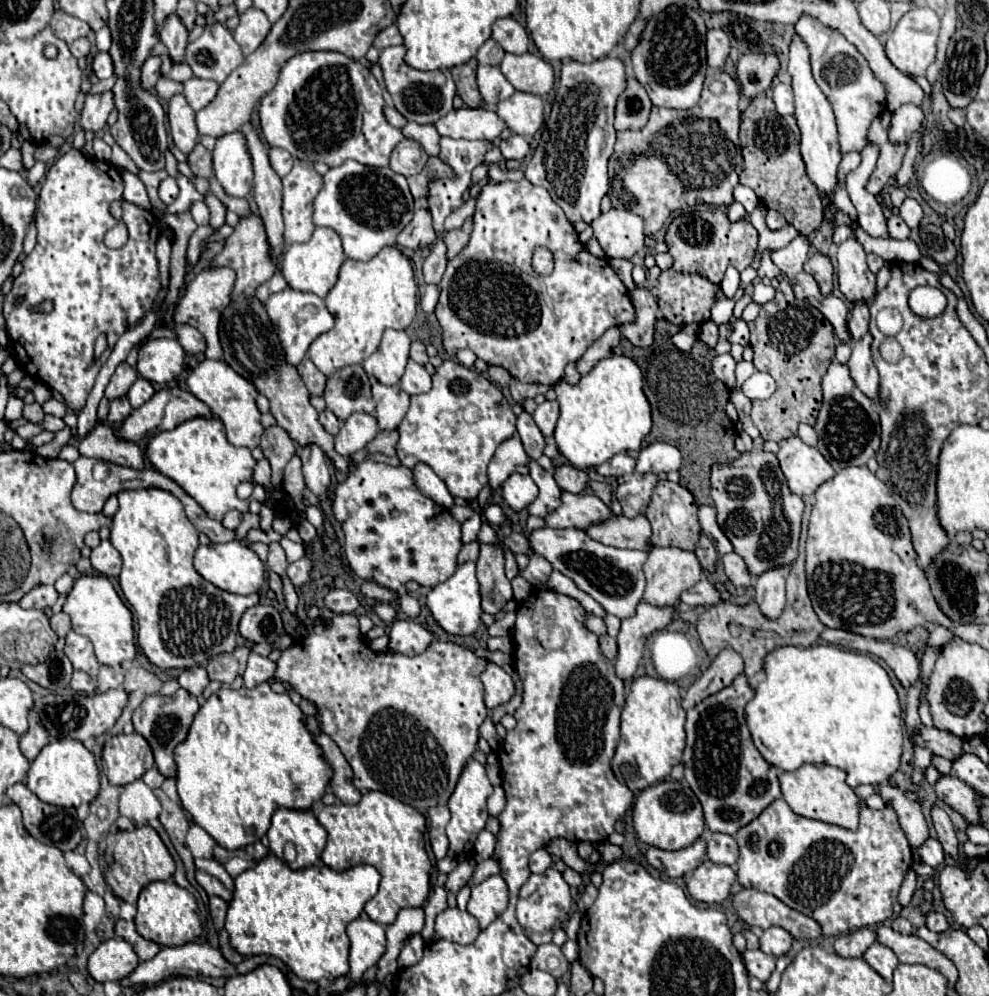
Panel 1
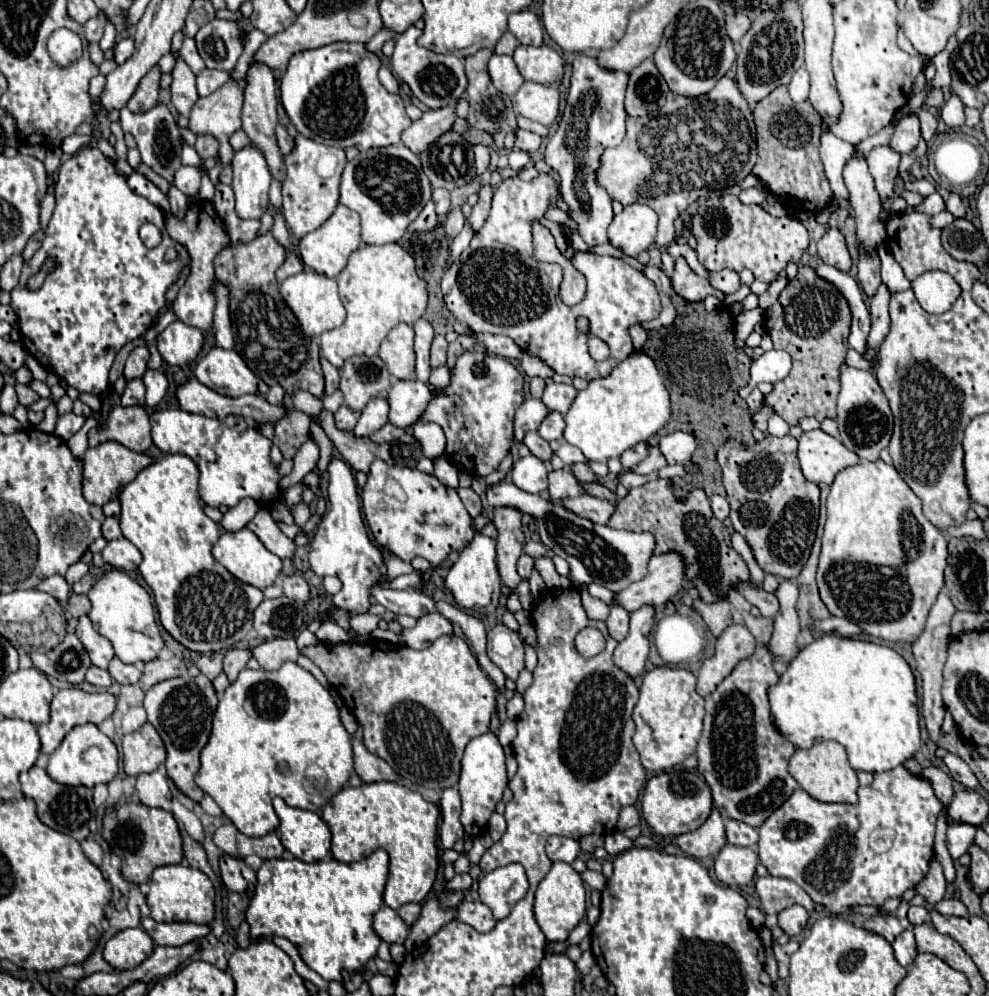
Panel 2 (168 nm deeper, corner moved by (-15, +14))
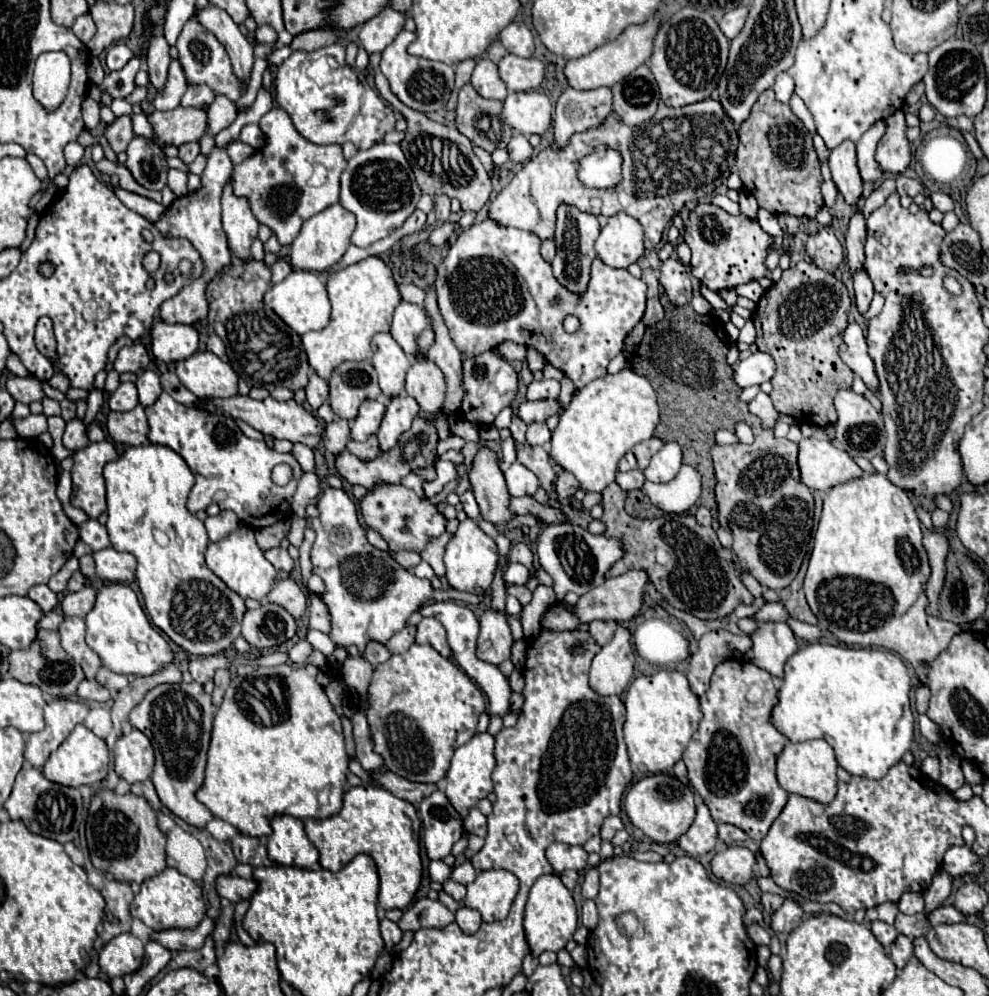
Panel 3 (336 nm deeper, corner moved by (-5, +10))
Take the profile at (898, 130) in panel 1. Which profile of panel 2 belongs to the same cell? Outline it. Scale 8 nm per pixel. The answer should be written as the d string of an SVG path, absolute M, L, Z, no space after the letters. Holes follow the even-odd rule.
M906 115L900 119L894 137L890 139L890 147L898 153L912 151L920 141L920 119L918 115Z

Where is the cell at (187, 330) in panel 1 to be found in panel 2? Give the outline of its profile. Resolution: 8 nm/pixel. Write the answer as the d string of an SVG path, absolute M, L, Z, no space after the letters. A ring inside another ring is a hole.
M192 201L192 205L188 207L188 215L184 221L178 221L176 217L168 217L166 219L166 229L168 229L168 235L182 243L190 257L192 257L192 273L190 277L186 279L186 285L180 289L176 301L172 303L172 311L178 315L178 319L190 327L196 327L196 329L210 329L212 327L212 317L214 317L214 295L210 293L210 287L212 287L212 281L214 281L214 257L216 253L230 243L230 237L226 233L226 227L222 223L222 219L214 213L212 209L212 203L208 201Z

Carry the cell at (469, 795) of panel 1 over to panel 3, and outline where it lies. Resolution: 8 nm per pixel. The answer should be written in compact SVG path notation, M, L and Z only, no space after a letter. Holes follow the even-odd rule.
M476 733L466 745L454 751L450 769L446 773L446 795L452 807L466 817L470 807L476 807L480 799L484 799L492 791L492 771L496 767L494 759L494 737L490 733Z

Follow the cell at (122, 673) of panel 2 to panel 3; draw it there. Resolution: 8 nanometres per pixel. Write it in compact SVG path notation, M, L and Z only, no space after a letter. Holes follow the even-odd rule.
M102 667L98 673L96 673L96 681L100 685L104 685L106 689L116 689L116 691L122 691L126 685L128 685L128 679L124 675L118 675L118 673L112 673L110 669Z

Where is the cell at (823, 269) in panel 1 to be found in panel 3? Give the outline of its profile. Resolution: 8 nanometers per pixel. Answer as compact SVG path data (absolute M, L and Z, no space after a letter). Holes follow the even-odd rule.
M820 227L820 231L808 239L806 253L810 255L812 263L824 271L834 271L844 259L844 249L832 227Z

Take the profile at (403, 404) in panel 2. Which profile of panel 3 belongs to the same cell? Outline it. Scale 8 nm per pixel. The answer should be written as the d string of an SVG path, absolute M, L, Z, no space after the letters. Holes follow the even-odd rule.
M398 395L394 399L390 399L386 415L382 419L382 425L376 433L378 437L378 445L380 451L392 449L398 441L398 437L410 429L412 419L420 413L418 403L410 397L410 395Z

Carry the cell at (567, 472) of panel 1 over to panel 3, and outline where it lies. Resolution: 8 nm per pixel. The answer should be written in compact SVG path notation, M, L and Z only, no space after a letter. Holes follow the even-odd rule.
M562 471L562 473L556 477L556 481L554 481L554 489L556 489L558 499L564 501L564 499L570 499L570 497L578 491L578 481L576 481L576 477L574 477L572 473Z

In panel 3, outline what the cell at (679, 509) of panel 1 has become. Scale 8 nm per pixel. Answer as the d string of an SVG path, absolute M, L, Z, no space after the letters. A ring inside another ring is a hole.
M610 483L602 491L602 521L608 525L604 537L620 539L624 545L624 557L610 567L606 573L608 579L618 577L628 569L644 569L648 573L648 581L672 607L706 621L728 617L740 603L754 603L754 597L740 579L734 553L720 545L712 527L698 525L692 515L670 515L666 519L640 521L626 513L624 501L626 491L622 491L618 483Z

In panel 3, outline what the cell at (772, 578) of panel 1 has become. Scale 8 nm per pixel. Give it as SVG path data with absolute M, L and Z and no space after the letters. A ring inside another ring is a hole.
M762 623L752 635L752 643L752 649L744 653L744 659L782 679L786 659L798 651L792 629L786 623Z

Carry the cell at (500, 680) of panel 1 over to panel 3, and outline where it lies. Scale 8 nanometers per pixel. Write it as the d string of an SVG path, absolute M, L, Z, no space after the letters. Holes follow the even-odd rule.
M486 609L480 615L480 635L478 635L478 657L482 661L500 665L510 659L512 649L512 633L508 619L502 611Z

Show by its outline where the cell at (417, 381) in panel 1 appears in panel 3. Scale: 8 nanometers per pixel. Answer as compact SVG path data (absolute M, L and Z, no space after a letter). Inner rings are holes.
M400 301L400 305L394 309L394 323L392 323L392 337L396 343L404 349L406 355L414 357L418 345L416 337L428 327L428 317L420 305Z

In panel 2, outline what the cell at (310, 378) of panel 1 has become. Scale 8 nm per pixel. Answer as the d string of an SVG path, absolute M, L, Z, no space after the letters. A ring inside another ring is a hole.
M320 357L320 363L322 363L322 371L324 371L324 379L326 379L326 395L332 395L336 389L338 389L338 383L340 383L340 375L338 375L338 369L324 357Z

